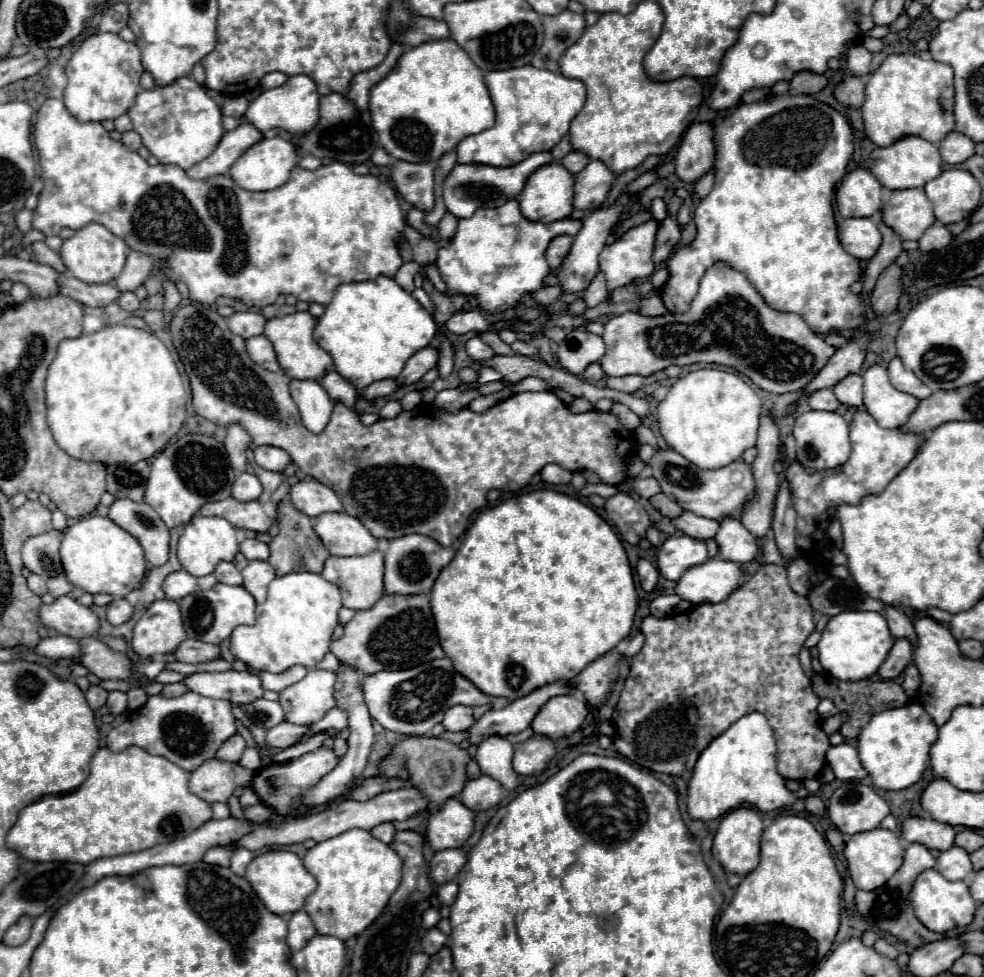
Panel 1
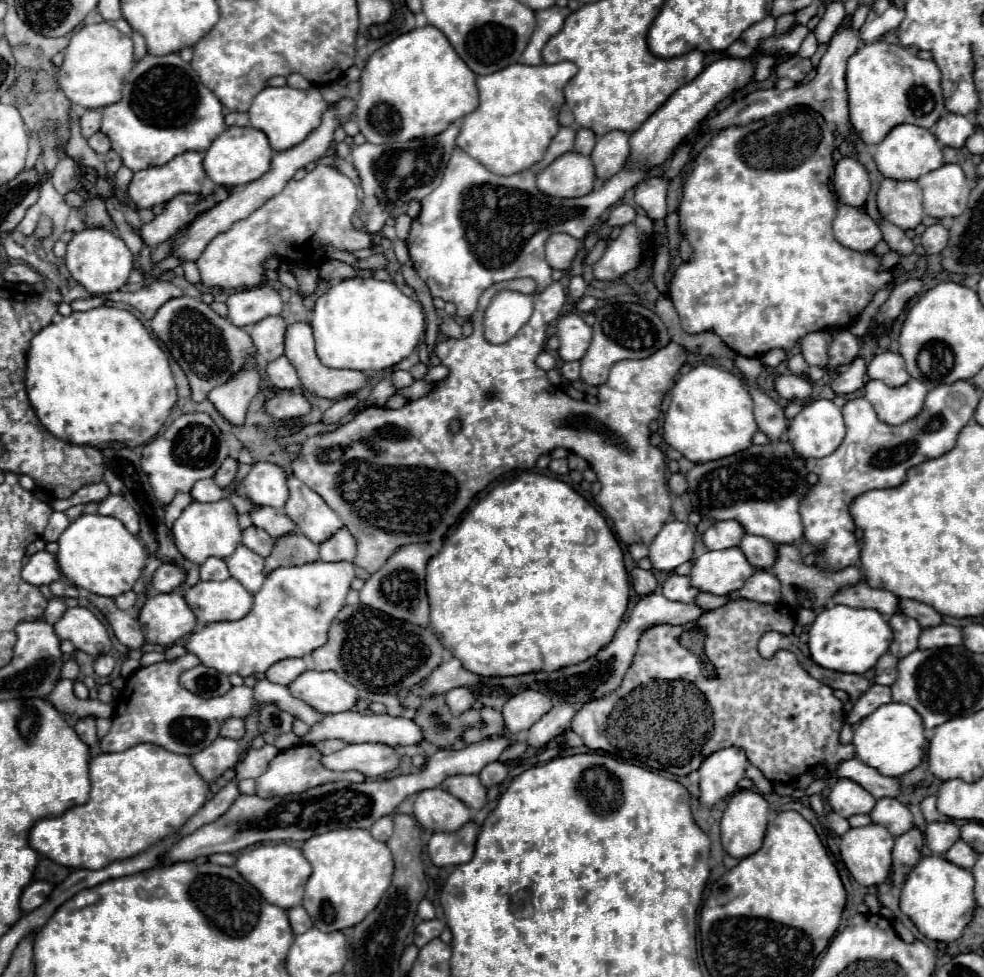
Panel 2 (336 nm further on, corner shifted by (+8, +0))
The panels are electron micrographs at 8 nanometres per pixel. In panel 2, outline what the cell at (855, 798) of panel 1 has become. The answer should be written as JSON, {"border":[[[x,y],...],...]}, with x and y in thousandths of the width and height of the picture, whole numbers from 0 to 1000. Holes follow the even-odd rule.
{"border":[[[853,797],[840,818],[845,828],[859,838],[871,832],[885,832],[891,822],[887,814],[883,814],[875,803],[865,797]]]}

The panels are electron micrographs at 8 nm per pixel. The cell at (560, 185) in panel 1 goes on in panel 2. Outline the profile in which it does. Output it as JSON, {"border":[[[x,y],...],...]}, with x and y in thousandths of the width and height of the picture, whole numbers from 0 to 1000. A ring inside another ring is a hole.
{"border":[[[582,155],[564,163],[546,179],[546,193],[568,204],[592,202],[603,193],[603,167],[595,159]]]}

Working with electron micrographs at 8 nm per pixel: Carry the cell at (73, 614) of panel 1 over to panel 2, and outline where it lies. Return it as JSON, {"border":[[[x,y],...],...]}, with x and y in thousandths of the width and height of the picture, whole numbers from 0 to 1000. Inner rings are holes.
{"border":[[[86,621],[68,623],[54,640],[60,654],[68,654],[76,664],[90,670],[107,670],[113,666],[113,654],[107,640]]]}

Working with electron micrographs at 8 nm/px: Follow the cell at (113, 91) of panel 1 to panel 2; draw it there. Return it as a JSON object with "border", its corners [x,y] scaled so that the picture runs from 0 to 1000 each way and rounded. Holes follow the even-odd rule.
{"border":[[[111,21],[99,26],[84,26],[74,34],[66,60],[60,71],[60,85],[66,93],[68,101],[74,107],[86,112],[105,112],[111,105],[119,105],[123,101],[125,83],[135,69],[135,42],[121,34]]]}

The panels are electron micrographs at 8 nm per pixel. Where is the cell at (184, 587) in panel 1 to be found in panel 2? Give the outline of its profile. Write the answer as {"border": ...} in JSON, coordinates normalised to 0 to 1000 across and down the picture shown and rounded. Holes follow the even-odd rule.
{"border":[[[166,576],[155,586],[155,603],[160,607],[174,607],[190,593],[190,584],[186,580],[176,580],[176,576]]]}

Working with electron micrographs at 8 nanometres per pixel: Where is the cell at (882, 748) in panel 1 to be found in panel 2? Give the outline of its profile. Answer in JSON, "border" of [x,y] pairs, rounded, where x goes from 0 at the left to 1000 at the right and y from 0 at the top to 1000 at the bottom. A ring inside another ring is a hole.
{"border":[[[901,720],[889,726],[869,744],[867,763],[871,777],[875,777],[879,783],[895,789],[895,793],[901,795],[916,795],[936,781],[942,756],[938,752],[936,734],[932,728],[928,728],[928,724],[918,720]]]}

